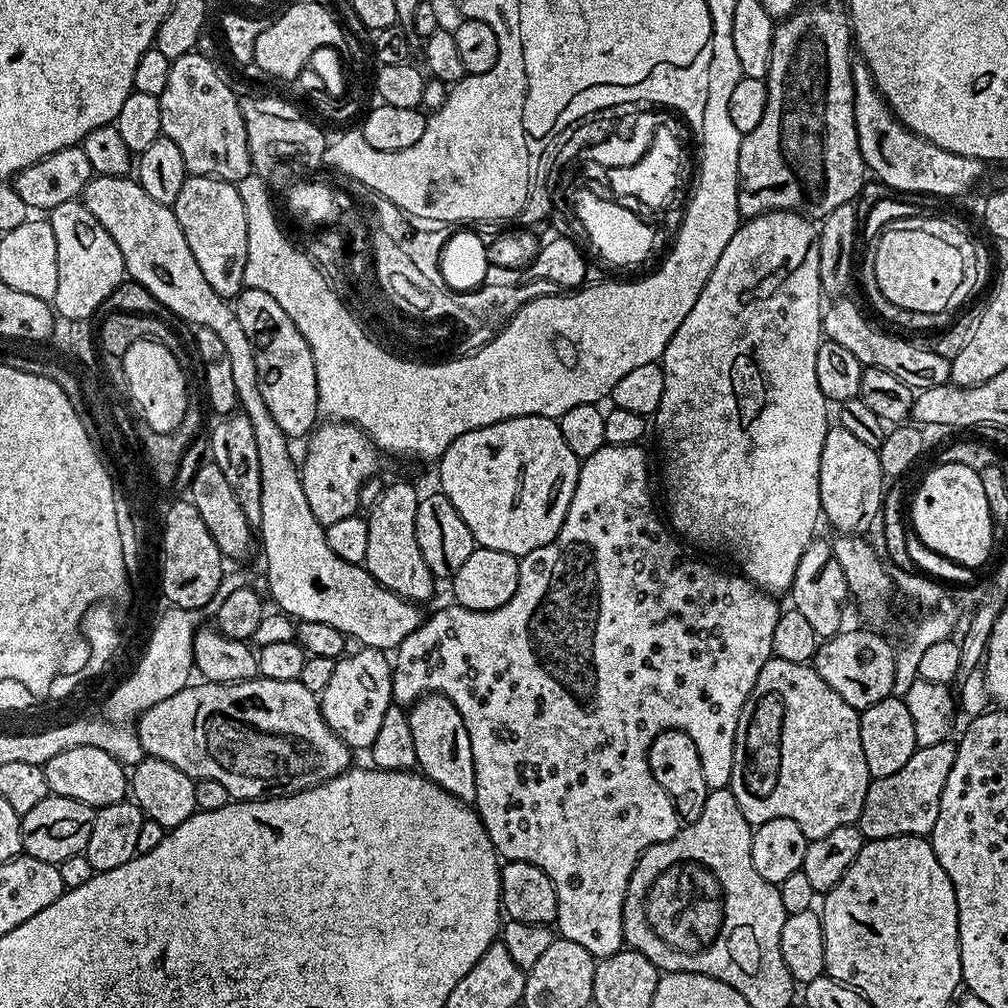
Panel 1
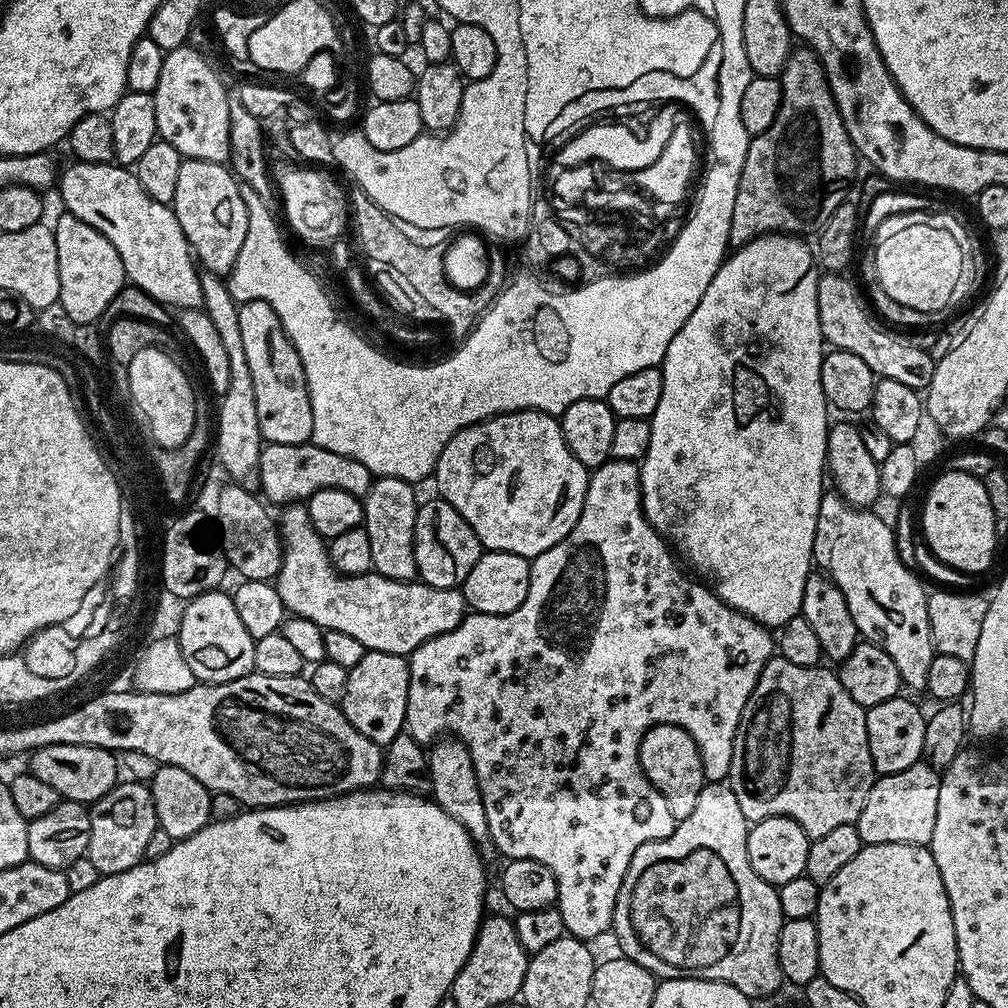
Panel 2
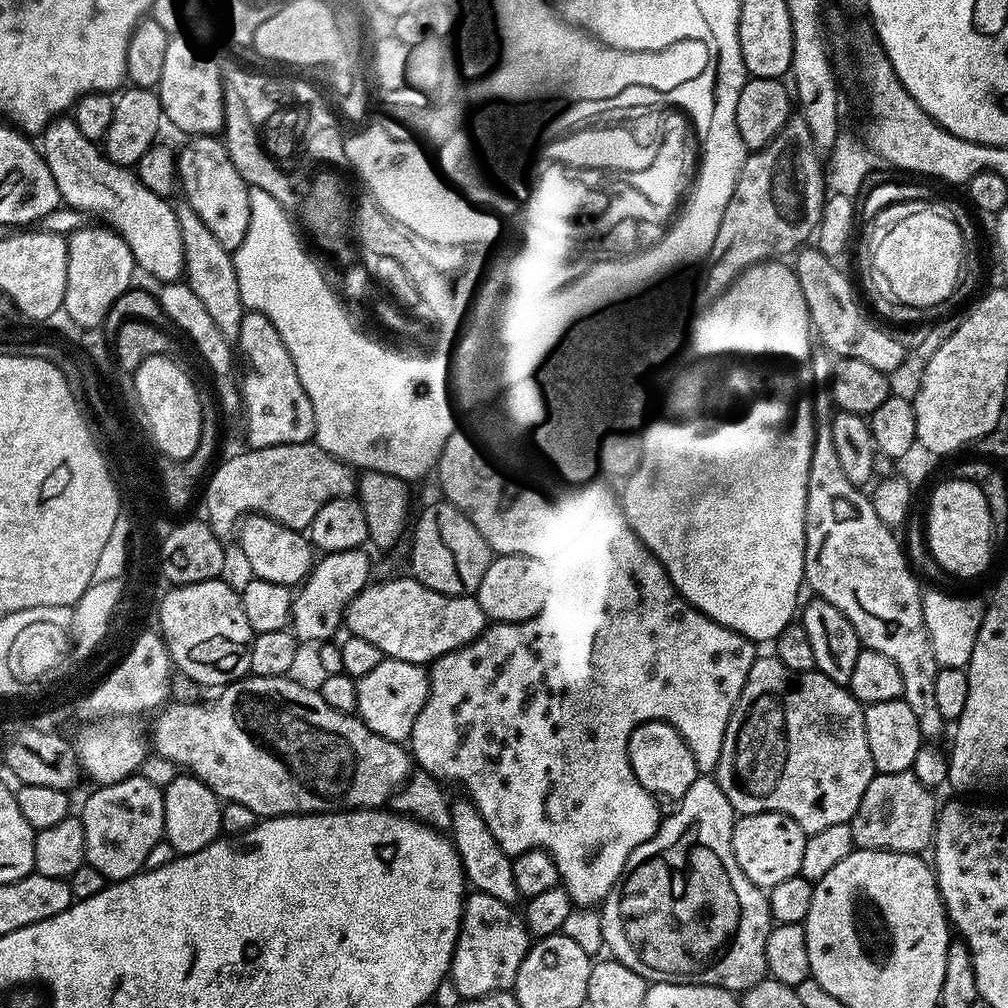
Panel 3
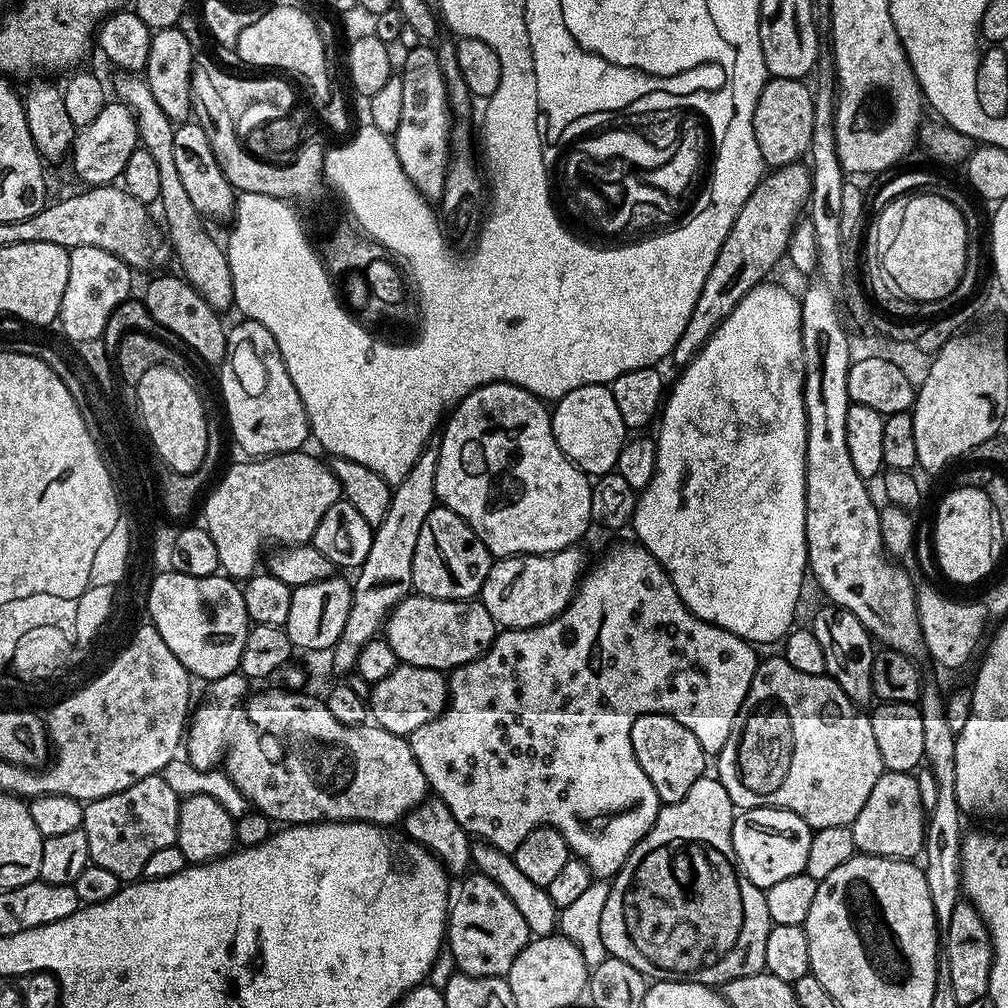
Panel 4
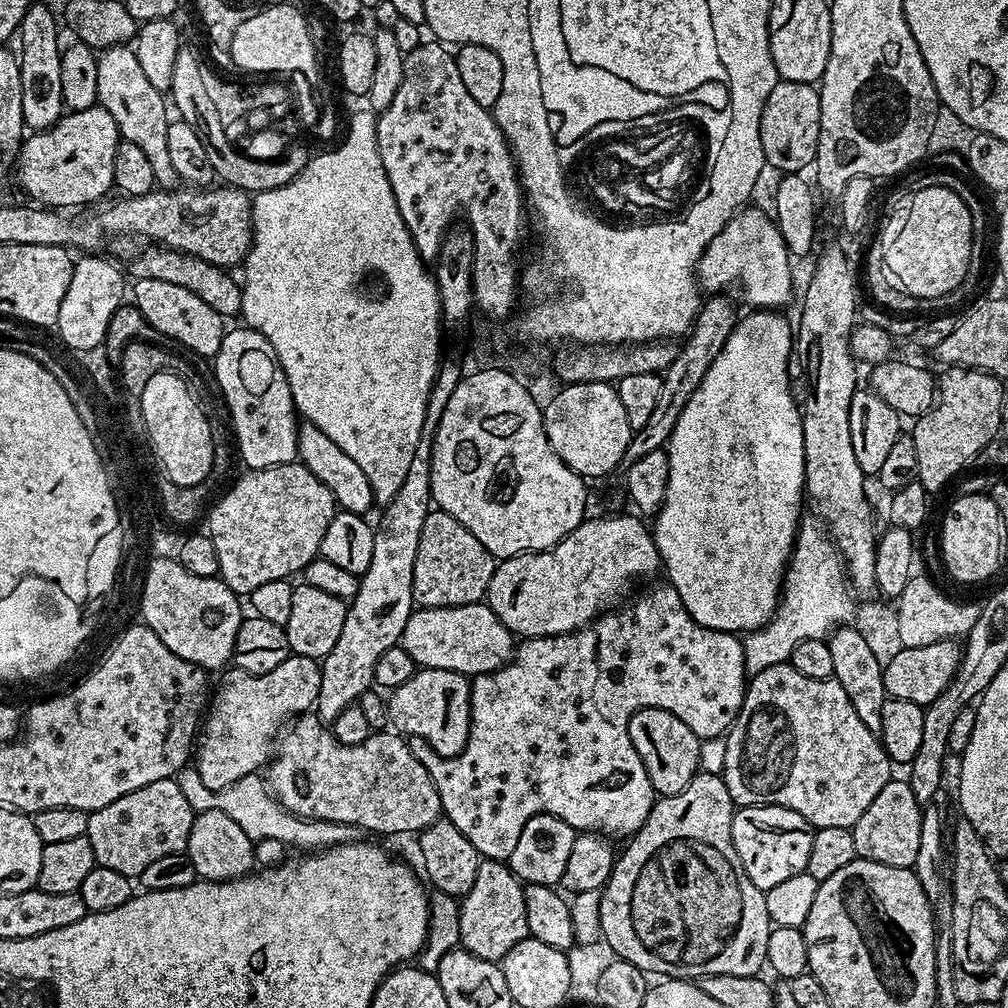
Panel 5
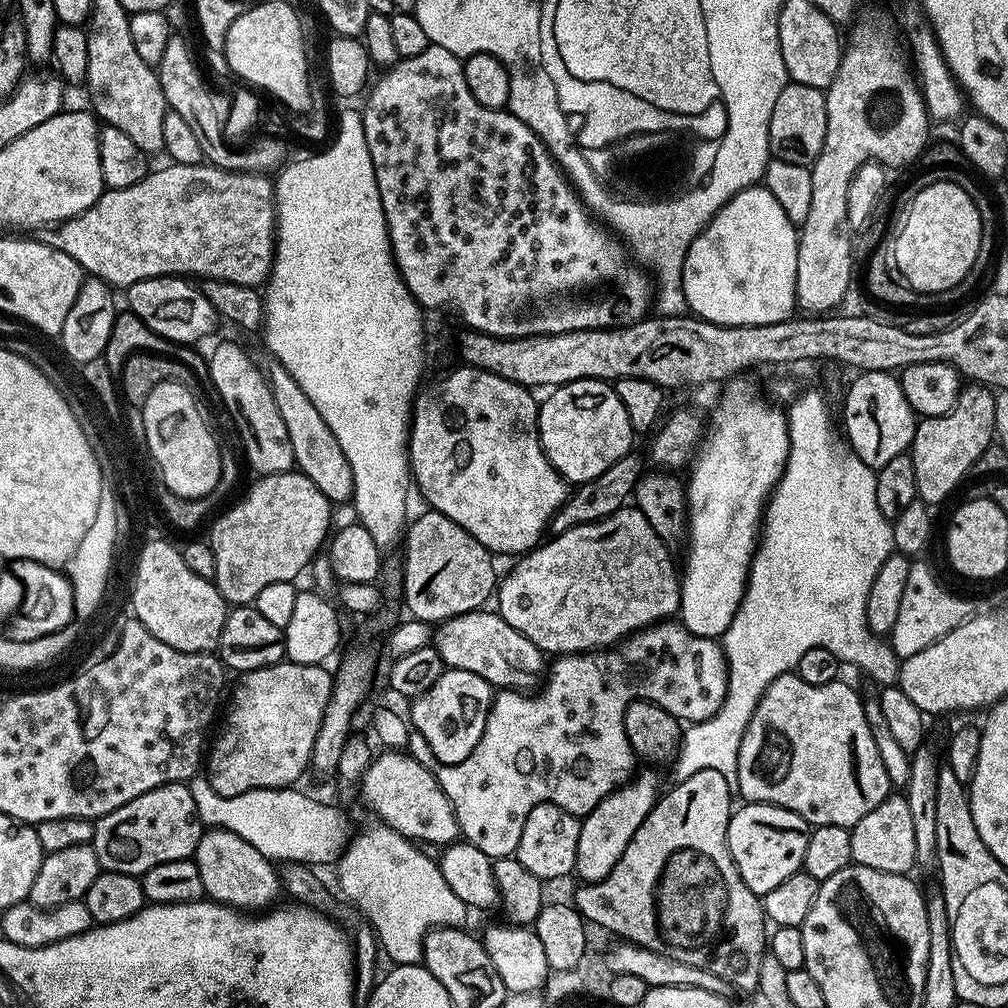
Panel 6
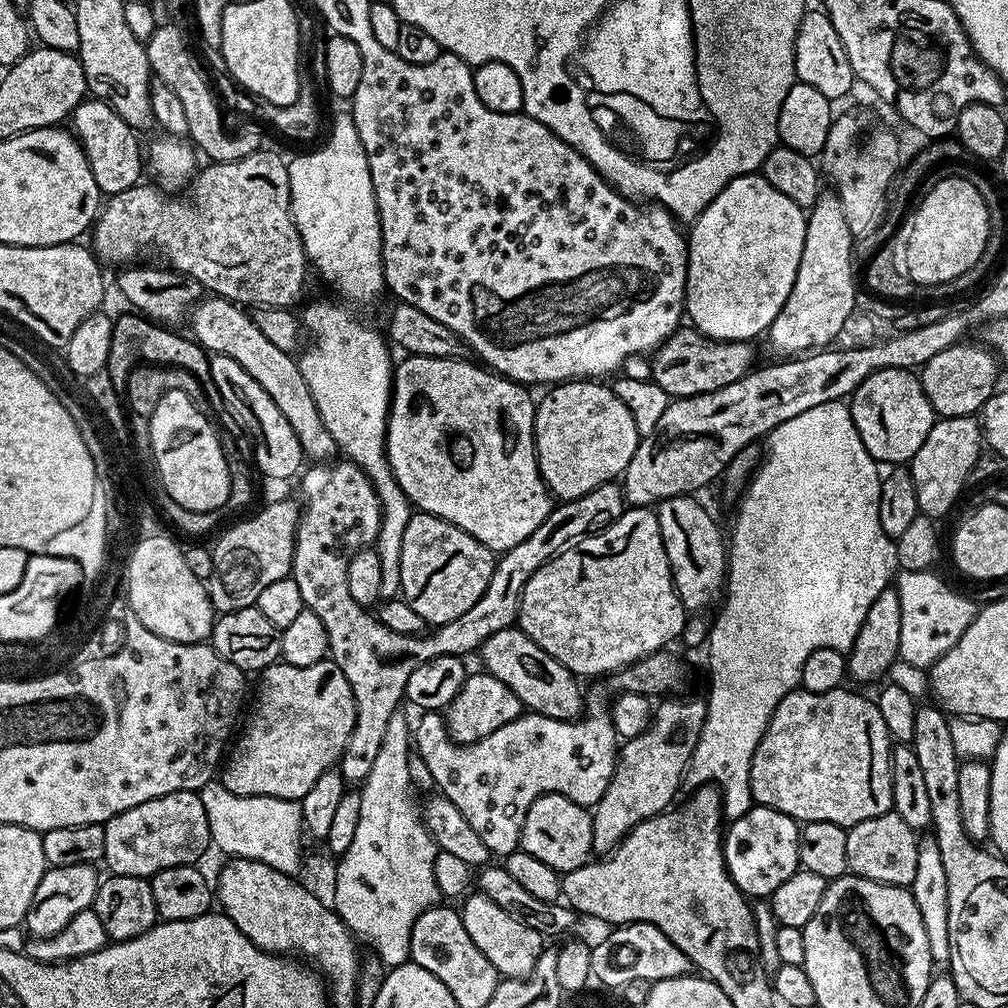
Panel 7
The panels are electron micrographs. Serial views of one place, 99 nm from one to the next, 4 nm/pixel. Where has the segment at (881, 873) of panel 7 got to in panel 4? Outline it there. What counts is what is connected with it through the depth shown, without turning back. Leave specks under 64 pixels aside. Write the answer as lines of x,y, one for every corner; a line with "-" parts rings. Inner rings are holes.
885,770
878,782
874,782
874,790
870,790
866,806
858,810
858,818
854,818
850,827
857,853
885,856
891,860
912,860
919,857
924,851
926,811
921,803
915,775

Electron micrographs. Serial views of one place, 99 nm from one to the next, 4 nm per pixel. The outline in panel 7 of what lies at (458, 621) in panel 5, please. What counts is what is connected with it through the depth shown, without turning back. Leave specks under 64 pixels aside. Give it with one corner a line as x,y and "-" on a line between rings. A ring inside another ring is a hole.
513,626
498,630
498,634
490,634
478,652
484,655
483,671
489,672
498,678
498,682
514,690
528,712
537,712
559,720
574,720
585,711
586,700
580,697
577,677
563,668
553,656
546,654
546,650
542,650
542,646
535,644
519,627

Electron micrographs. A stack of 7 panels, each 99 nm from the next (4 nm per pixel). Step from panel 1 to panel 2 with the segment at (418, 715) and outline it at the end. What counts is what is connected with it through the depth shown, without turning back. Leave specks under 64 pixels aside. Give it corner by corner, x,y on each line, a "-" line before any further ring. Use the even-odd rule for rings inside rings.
459,738
451,739
440,740
432,749
430,747
427,749
428,777
432,783
430,796
431,799
435,800
437,808
446,810
446,814
450,814
450,818
454,818
454,822
458,822
468,831
481,857
488,858
488,855
493,855
496,852
496,844
492,840
490,826
486,822
486,806
482,802
482,790
478,786
478,774
474,770
474,762
468,747

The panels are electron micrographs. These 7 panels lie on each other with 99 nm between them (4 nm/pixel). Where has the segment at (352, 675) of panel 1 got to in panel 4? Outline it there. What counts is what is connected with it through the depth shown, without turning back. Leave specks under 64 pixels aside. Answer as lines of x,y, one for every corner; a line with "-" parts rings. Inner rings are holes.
397,663
395,670
371,685
370,716
379,727
407,738
418,726
439,716
448,702
448,681
439,668

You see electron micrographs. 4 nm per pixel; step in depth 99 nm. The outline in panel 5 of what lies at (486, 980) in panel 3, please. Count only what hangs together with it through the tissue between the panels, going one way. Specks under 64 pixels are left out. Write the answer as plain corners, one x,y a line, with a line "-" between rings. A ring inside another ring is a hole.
481,859
478,866
478,875
474,878
474,886
470,886
470,890
459,901
460,906
460,943
459,947
466,949
470,954
474,954
483,960
493,962
503,961
506,954
510,954
510,950
514,950
514,946
518,946
518,942
529,939
528,927
526,926
526,897
524,897
525,885
512,873
511,868
503,860
485,860

